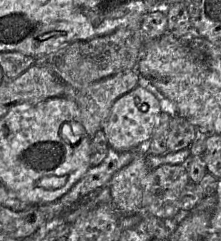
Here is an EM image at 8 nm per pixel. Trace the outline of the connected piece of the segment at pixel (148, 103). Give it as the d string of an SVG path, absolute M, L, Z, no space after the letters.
M137 86L119 97L112 105L108 119L101 131L109 147L117 151L141 151L150 141L162 112L160 101L148 89Z

